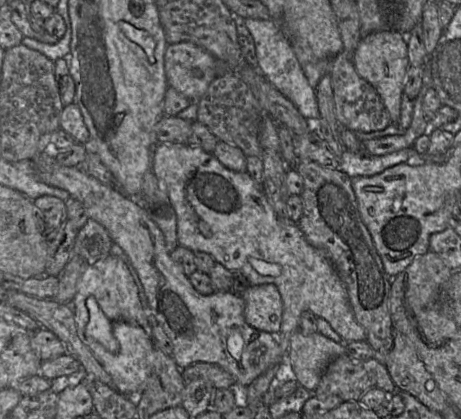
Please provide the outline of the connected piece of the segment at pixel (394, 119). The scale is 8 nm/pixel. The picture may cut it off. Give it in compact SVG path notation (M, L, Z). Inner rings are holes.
M391 29L373 32L364 36L352 53L352 61L357 73L368 81L381 97L392 124L399 125L401 97L404 81L410 64L407 54L406 35Z

